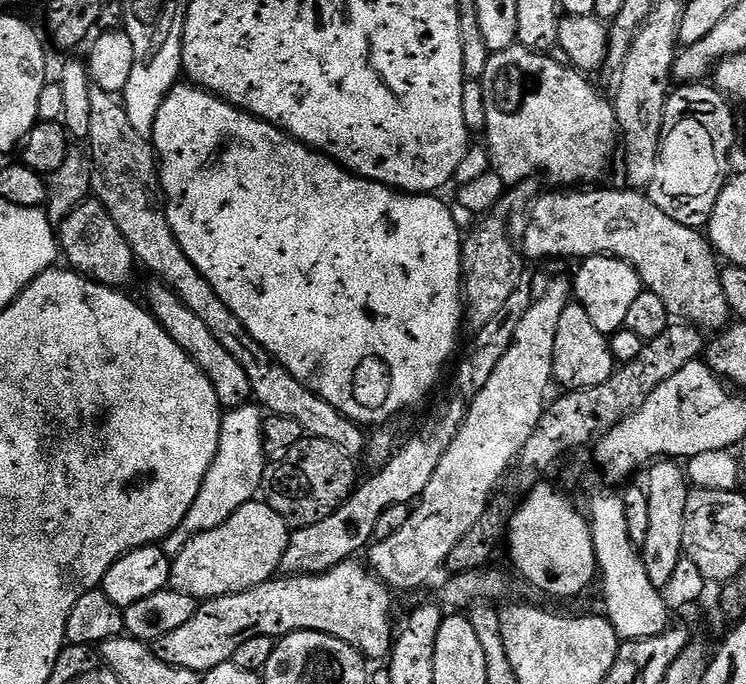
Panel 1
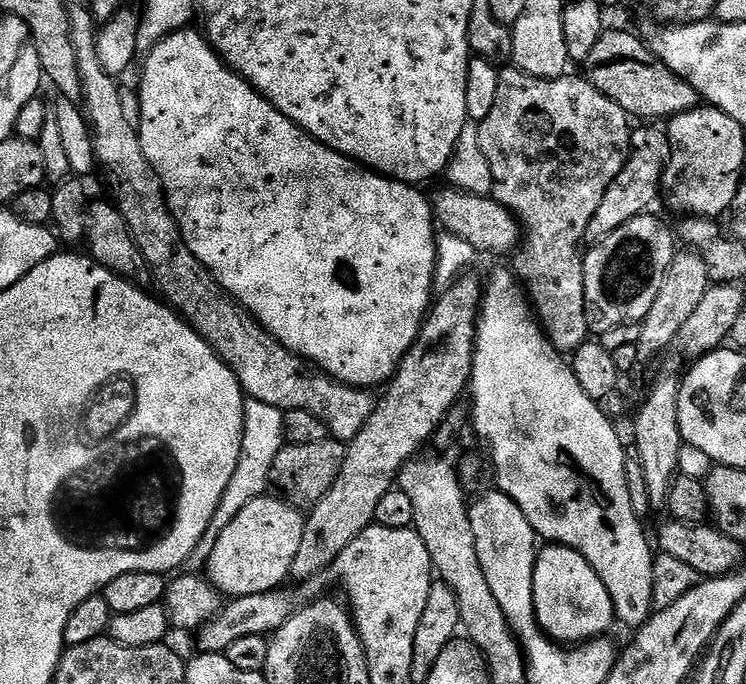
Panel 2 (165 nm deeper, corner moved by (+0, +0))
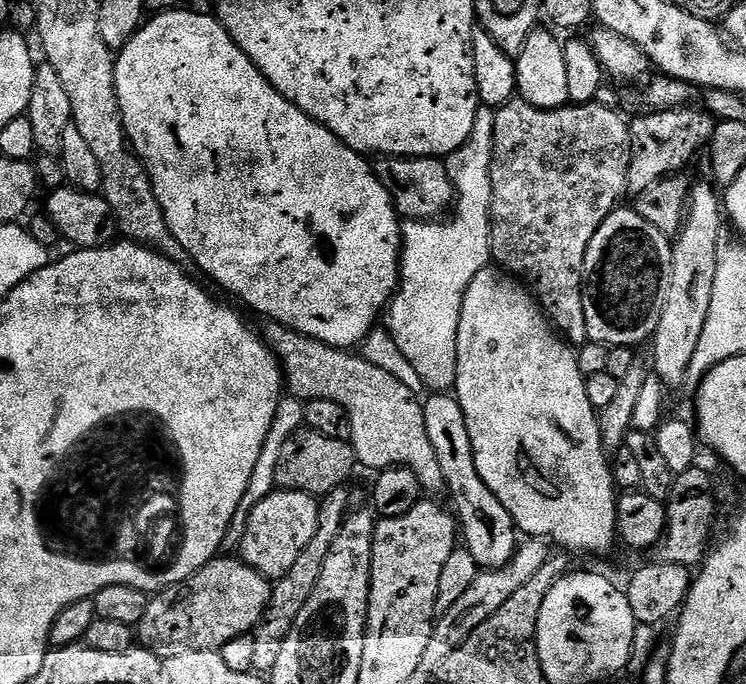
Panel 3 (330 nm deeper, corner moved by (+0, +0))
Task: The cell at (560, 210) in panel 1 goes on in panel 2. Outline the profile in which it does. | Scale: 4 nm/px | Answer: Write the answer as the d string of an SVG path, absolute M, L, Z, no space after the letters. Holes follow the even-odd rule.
M443 186L436 193L431 193L432 215L435 223L444 228L449 237L465 240L477 253L508 252L515 253L522 239L522 225L506 206L494 198L462 192L459 188Z

